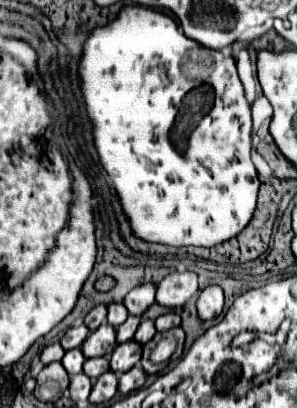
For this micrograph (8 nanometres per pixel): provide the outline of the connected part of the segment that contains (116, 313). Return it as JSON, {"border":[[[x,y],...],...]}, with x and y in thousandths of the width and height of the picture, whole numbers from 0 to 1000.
{"border":[[[374,743],[374,748],[367,748],[360,787],[367,787],[380,801],[401,801],[428,777],[434,777],[434,762],[421,762],[421,748],[414,748],[414,743]]]}

